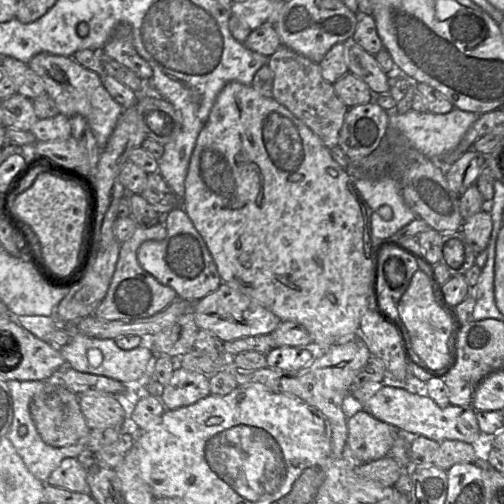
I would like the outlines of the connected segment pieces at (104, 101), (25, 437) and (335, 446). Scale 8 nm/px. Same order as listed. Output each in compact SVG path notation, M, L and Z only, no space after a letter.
M47 52L33 56L27 64L42 79L45 92L55 102L59 113L70 118L77 114L83 116L98 146L103 149L124 109L103 86L100 75L81 66L72 57Z
M50 377L42 381L6 381L10 391L13 405L13 421L7 432L6 437L13 444L18 455L21 457L27 469L40 481L47 484L51 473L60 465L65 458L77 458L84 449L85 445L77 444L61 448L52 447L46 444L38 433L30 414L30 402L32 398L41 392L46 383L59 381L55 377Z
M359 337L336 344L317 354L307 366L295 370L272 369L269 367L239 371L233 369L238 385L259 384L274 392L297 397L315 408L327 418L331 426L331 451L335 457L345 455L348 436L347 416L342 405L345 397L352 392L352 383L363 366L371 358L371 353Z

